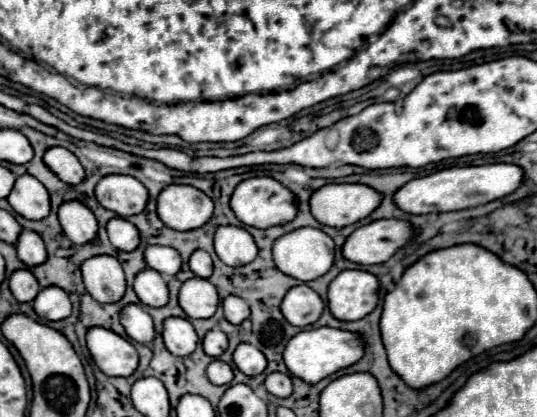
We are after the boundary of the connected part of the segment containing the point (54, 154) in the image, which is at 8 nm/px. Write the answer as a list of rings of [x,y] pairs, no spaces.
[[[64,147],[46,149],[44,163],[48,165],[48,169],[52,169],[52,173],[56,173],[68,185],[78,185],[84,179],[84,167],[76,159],[76,155]]]

